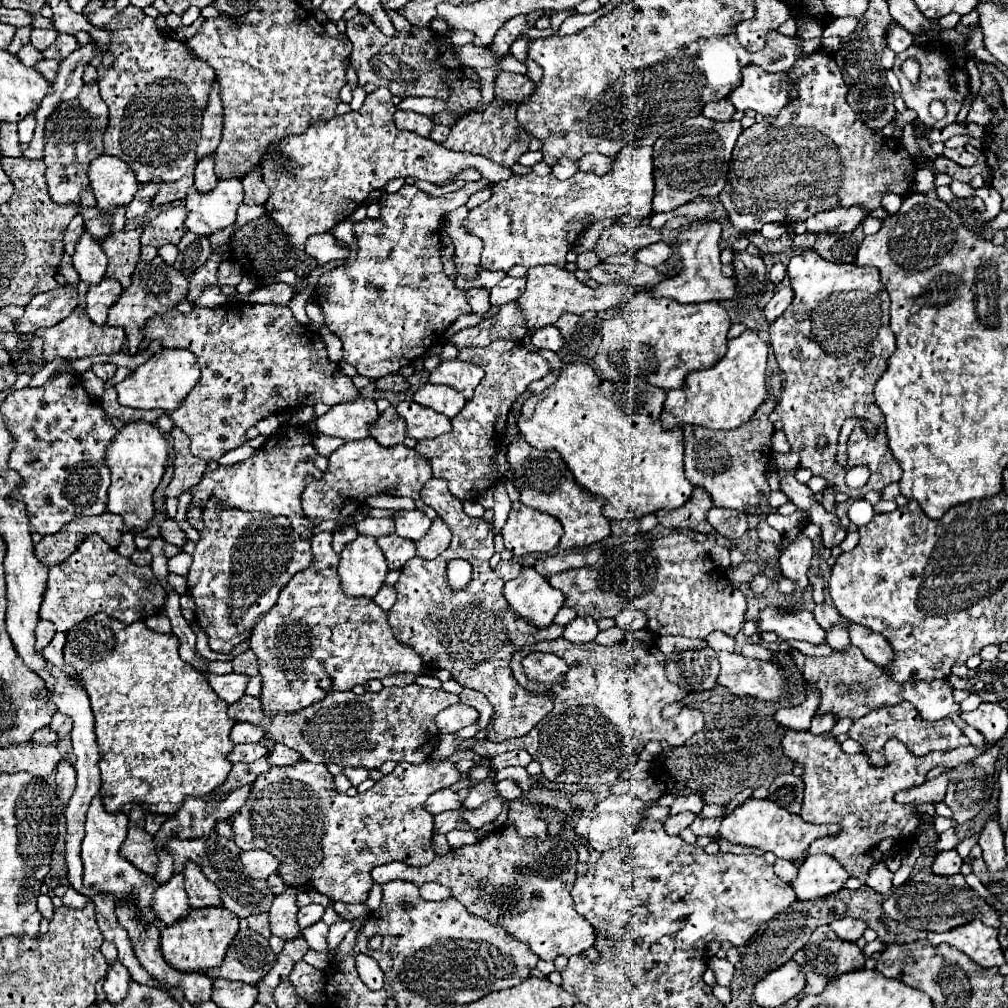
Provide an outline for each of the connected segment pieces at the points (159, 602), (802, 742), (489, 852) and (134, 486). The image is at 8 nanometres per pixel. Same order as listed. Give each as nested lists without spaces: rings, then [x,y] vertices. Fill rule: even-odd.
[[[88,535],[76,547],[76,553],[72,553],[66,561],[50,567],[48,587],[46,587],[46,593],[42,599],[42,607],[40,607],[40,619],[52,621],[58,627],[58,631],[68,631],[76,623],[80,623],[100,611],[114,619],[120,619],[124,623],[132,623],[132,621],[144,621],[144,619],[156,615],[160,611],[160,607],[164,607],[164,599],[166,599],[166,593],[164,593],[162,585],[154,579],[150,567],[134,565],[128,557],[122,557],[120,553],[110,549],[110,545],[106,545],[98,535]]]
[[[784,727],[782,751],[788,759],[796,761],[804,769],[804,805],[800,817],[810,823],[836,821],[842,827],[838,835],[814,841],[810,845],[810,853],[832,855],[860,883],[868,879],[868,871],[872,869],[872,865],[876,865],[872,851],[880,841],[894,839],[900,851],[908,851],[910,841],[914,841],[916,829],[920,827],[922,819],[916,813],[916,805],[896,803],[894,795],[898,791],[922,785],[926,781],[926,773],[932,767],[944,765],[950,769],[960,763],[968,763],[982,753],[976,747],[968,745],[950,751],[932,751],[924,757],[916,757],[906,749],[904,743],[896,741],[896,761],[890,761],[886,767],[874,767],[870,765],[866,753],[844,753],[832,733],[812,735],[810,731],[796,731],[790,727]]]
[[[500,827],[496,833],[480,839],[476,845],[452,849],[446,855],[436,855],[432,863],[410,867],[400,861],[380,865],[372,871],[378,885],[388,881],[408,881],[422,885],[426,881],[440,883],[450,889],[472,915],[508,929],[516,939],[522,939],[544,961],[554,961],[558,955],[580,955],[596,941],[596,931],[576,909],[570,891],[576,881],[578,853],[572,843],[560,837],[548,841],[528,841],[516,837],[512,827]]]
[[[136,421],[126,423],[110,441],[110,445],[104,451],[106,467],[112,473],[112,483],[108,489],[108,505],[106,511],[118,513],[124,519],[124,525],[130,529],[142,529],[154,515],[152,507],[152,493],[158,487],[168,459],[168,443],[158,431],[158,427]]]

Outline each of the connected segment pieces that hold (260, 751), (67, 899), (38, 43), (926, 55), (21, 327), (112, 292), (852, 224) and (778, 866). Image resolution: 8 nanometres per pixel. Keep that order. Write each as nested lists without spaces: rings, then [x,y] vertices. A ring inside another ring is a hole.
[[[258,741],[258,743],[238,743],[228,759],[232,763],[238,763],[238,761],[256,761],[256,759],[264,757],[264,753],[266,753],[266,745],[262,741]]]
[[[56,887],[54,895],[58,895],[64,901],[64,905],[72,907],[72,909],[84,909],[88,905],[88,901],[90,901],[86,895],[74,891],[72,887]]]
[[[32,29],[32,35],[30,35],[30,43],[38,49],[38,51],[44,51],[48,49],[58,37],[58,31],[56,29]]]
[[[912,45],[912,47],[908,47],[904,53],[896,55],[896,61],[894,61],[894,67],[892,67],[892,69],[894,69],[894,73],[896,73],[898,79],[900,79],[900,97],[904,99],[904,103],[906,103],[908,109],[914,109],[914,111],[918,113],[918,121],[920,121],[922,125],[926,125],[926,127],[934,127],[934,129],[944,129],[946,125],[952,125],[952,123],[954,123],[954,117],[958,115],[960,105],[962,105],[962,99],[966,97],[968,89],[966,89],[964,73],[956,67],[952,55],[948,55],[948,51],[946,51],[944,45],[942,45],[942,51],[940,51],[940,49],[932,49],[932,45],[922,45],[922,47],[914,47],[914,45]],[[908,57],[916,57],[916,59],[920,61],[922,71],[920,71],[918,87],[914,87],[914,85],[902,75],[902,71],[900,71],[902,61],[908,59]],[[948,65],[952,65],[952,73],[956,73],[956,85],[950,85],[948,73],[944,73],[944,69],[948,69]],[[936,99],[942,101],[944,107],[946,107],[946,115],[944,115],[944,119],[940,119],[940,121],[932,119],[932,115],[928,113],[928,105],[930,105],[932,101],[936,101]]]
[[[68,283],[48,293],[40,293],[32,297],[32,301],[26,305],[24,315],[16,323],[16,333],[24,335],[34,333],[40,327],[52,327],[58,321],[66,319],[76,305],[78,305],[78,291]]]
[[[104,277],[100,283],[90,285],[86,293],[86,315],[96,325],[106,325],[106,315],[112,303],[116,303],[116,297],[120,297],[122,285],[114,279]]]
[[[832,209],[808,219],[806,229],[808,233],[850,233],[866,217],[864,209]]]
[[[776,859],[776,863],[774,863],[774,871],[776,871],[776,875],[778,875],[782,881],[790,883],[790,881],[796,877],[798,867],[796,867],[792,861],[786,861],[786,859]]]

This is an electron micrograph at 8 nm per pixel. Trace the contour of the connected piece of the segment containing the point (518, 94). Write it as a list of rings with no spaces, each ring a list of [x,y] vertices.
[[[500,71],[494,79],[494,95],[500,105],[516,105],[530,97],[536,89],[536,83],[528,75]]]

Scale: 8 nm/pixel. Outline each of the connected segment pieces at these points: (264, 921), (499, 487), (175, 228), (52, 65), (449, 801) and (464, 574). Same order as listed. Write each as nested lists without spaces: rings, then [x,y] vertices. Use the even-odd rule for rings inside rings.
[[[258,913],[258,915],[250,915],[248,917],[248,927],[260,935],[264,935],[266,939],[272,935],[270,933],[270,925],[268,925],[268,913]]]
[[[502,483],[494,485],[494,529],[500,531],[510,513],[510,499]]]
[[[172,207],[164,213],[160,213],[156,219],[152,219],[146,227],[144,233],[140,237],[142,245],[152,245],[156,249],[160,249],[166,243],[178,243],[182,239],[182,235],[186,233],[184,227],[184,217],[186,217],[186,209],[184,207]]]
[[[42,59],[34,65],[34,69],[48,81],[52,83],[54,77],[56,77],[56,69],[58,69],[58,61],[52,61],[52,59]]]
[[[440,789],[440,791],[432,793],[424,805],[432,815],[438,815],[438,813],[448,811],[448,809],[460,809],[462,807],[458,795],[452,789]]]
[[[452,559],[446,569],[446,579],[448,579],[448,589],[452,589],[452,591],[466,589],[472,579],[470,563],[464,559]]]

